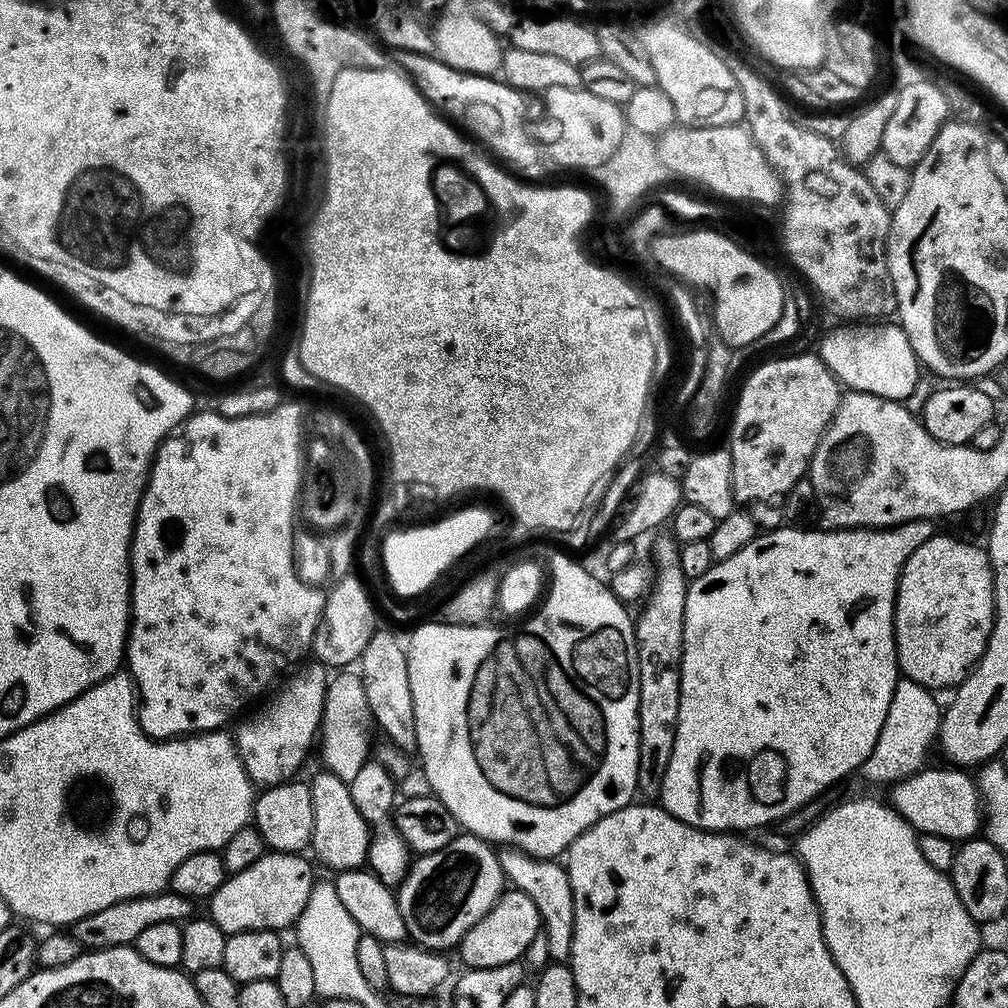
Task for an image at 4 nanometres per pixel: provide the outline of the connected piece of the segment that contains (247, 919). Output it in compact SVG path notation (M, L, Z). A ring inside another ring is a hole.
M269 851L254 866L231 873L207 901L207 915L226 934L291 929L302 914L314 883L312 868L302 857L294 852Z

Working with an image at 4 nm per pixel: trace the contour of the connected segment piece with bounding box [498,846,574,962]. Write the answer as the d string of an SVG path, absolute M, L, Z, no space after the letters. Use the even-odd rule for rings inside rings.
M511 846L501 847L498 855L505 881L515 891L526 893L530 902L538 906L542 933L546 938L546 946L549 947L549 961L567 961L572 955L572 943L574 942L574 894L570 886L567 867L555 859L530 856Z

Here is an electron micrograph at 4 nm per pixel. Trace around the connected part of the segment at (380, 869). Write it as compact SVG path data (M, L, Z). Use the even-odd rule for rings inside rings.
M376 760L367 761L348 783L354 806L357 807L364 820L371 825L367 863L371 871L390 886L397 885L404 879L412 861L411 848L401 839L395 824L389 819L398 798L394 783L396 780L392 773Z

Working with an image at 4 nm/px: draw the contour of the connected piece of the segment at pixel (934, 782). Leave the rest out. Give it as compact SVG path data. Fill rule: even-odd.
M925 766L905 780L891 785L890 803L893 810L907 822L917 834L938 834L953 842L973 839L982 828L982 801L978 784L967 771L956 766L931 768Z

